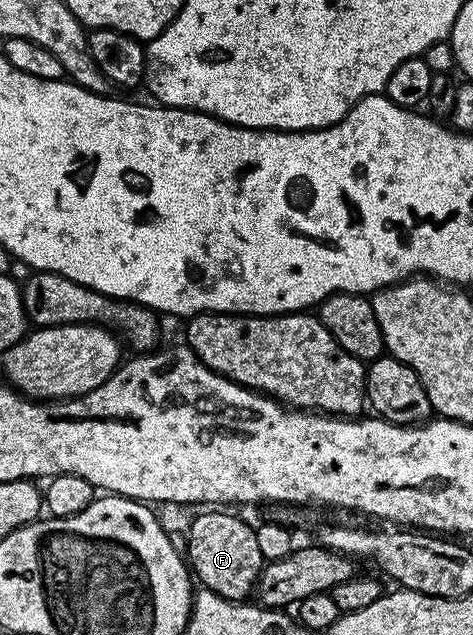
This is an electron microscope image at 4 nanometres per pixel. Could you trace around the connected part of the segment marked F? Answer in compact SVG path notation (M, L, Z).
M207 509L204 515L199 515L191 523L187 531L187 551L185 547L185 559L193 572L194 578L199 579L204 588L220 595L222 599L228 599L230 603L237 603L248 598L255 590L255 584L259 581L259 572L265 566L264 557L257 546L257 533L252 524L245 520L230 515L227 509Z

